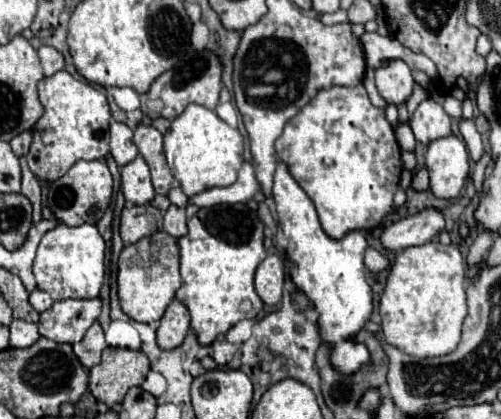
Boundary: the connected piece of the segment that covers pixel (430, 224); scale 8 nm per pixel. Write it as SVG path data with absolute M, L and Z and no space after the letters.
M426 209L386 227L380 241L384 249L398 251L398 249L432 241L434 237L438 237L442 229L444 229L444 217L440 215L440 211Z

